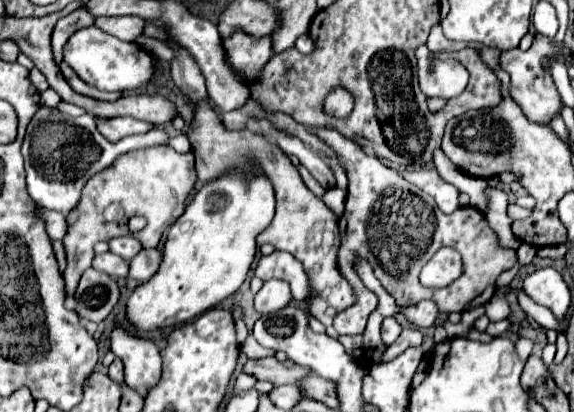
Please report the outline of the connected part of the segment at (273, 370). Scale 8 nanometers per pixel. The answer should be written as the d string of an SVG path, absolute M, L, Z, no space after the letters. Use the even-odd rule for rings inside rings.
M274 357L266 359L252 359L244 365L244 373L254 375L260 381L270 381L274 387L288 385L288 383L298 383L304 377L312 375L308 367L300 367L294 361L276 361Z

